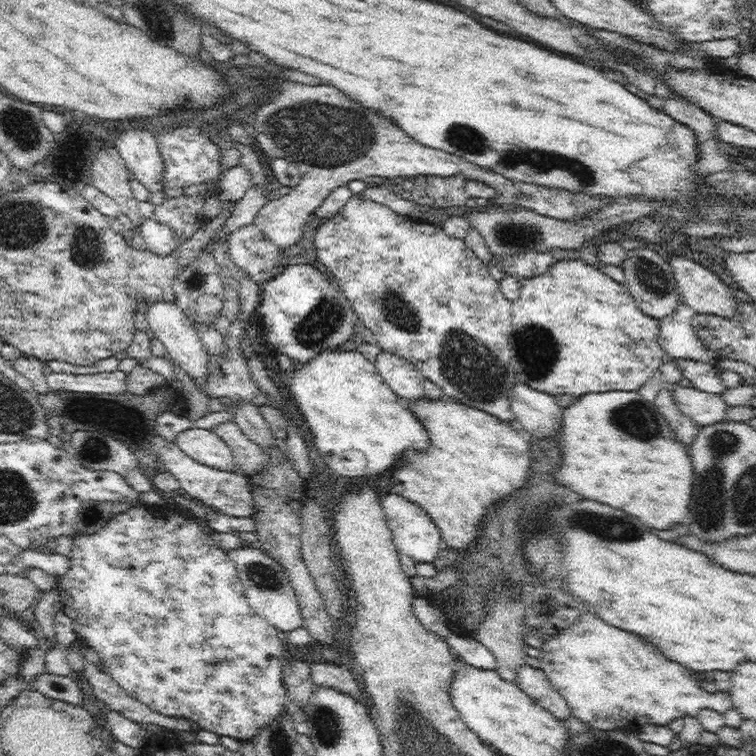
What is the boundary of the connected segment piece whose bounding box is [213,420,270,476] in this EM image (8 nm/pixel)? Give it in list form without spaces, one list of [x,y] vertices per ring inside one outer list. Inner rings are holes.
[[[235,420],[219,424],[213,431],[220,435],[233,452],[237,468],[245,475],[264,472],[270,466],[270,455],[261,446],[252,442],[237,425]]]

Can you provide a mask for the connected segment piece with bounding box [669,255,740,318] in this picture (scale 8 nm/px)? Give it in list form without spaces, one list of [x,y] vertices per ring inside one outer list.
[[[675,255],[669,262],[682,303],[699,314],[715,314],[720,318],[738,316],[736,296],[712,270],[684,256]]]

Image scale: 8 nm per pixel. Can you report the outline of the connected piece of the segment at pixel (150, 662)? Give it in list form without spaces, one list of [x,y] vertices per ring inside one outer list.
[[[142,503],[138,504],[138,506],[132,506],[130,509],[126,510],[126,512],[122,512],[122,514],[118,513],[118,516],[112,516],[112,520],[108,520],[108,524],[106,524],[102,530],[98,530],[96,534],[77,535],[76,538],[74,538],[74,546],[72,546],[70,556],[68,556],[70,557],[70,570],[68,570],[64,576],[60,576],[60,579],[57,581],[58,598],[60,598],[60,602],[63,603],[62,610],[74,621],[74,631],[76,631],[77,639],[84,642],[86,646],[92,647],[97,652],[101,660],[101,668],[114,679],[114,682],[117,682],[122,689],[124,689],[124,692],[128,693],[128,696],[132,696],[132,698],[146,704],[150,709],[164,716],[186,718],[192,723],[200,726],[200,729],[212,732],[212,734],[216,734],[219,737],[228,736],[230,738],[236,738],[249,747],[252,738],[258,735],[260,730],[266,729],[266,726],[269,726],[272,722],[278,721],[287,712],[286,706],[289,704],[289,699],[286,687],[284,687],[284,675],[282,675],[283,661],[286,657],[286,643],[284,636],[281,635],[280,631],[275,626],[272,626],[265,618],[262,618],[262,616],[252,610],[252,607],[248,604],[244,587],[242,586],[243,582],[236,574],[235,562],[228,556],[228,553],[224,549],[220,549],[214,544],[214,540],[210,535],[204,532],[204,528],[206,528],[206,526],[198,524],[196,520],[187,518],[182,514],[176,514],[176,511],[170,505],[160,507],[148,506]]]

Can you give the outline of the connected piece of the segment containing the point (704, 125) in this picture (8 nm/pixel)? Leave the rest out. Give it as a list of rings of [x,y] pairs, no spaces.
[[[671,92],[668,100],[664,100],[661,110],[676,118],[678,122],[684,122],[686,126],[690,126],[692,132],[696,134],[698,150],[706,140],[712,138],[712,132],[715,131],[712,123],[714,118],[695,104],[677,96],[675,92]]]

